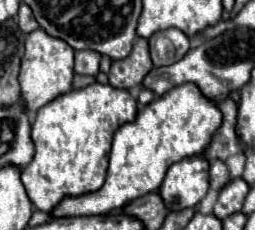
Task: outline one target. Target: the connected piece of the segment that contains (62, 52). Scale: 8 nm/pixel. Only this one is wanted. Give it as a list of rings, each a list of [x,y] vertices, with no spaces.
[[[42,27],[34,29],[26,37],[26,53],[20,69],[20,87],[22,87],[22,99],[28,107],[28,113],[36,113],[42,105],[50,103],[58,95],[68,93],[72,89],[74,53],[76,51],[64,39],[48,35]]]

